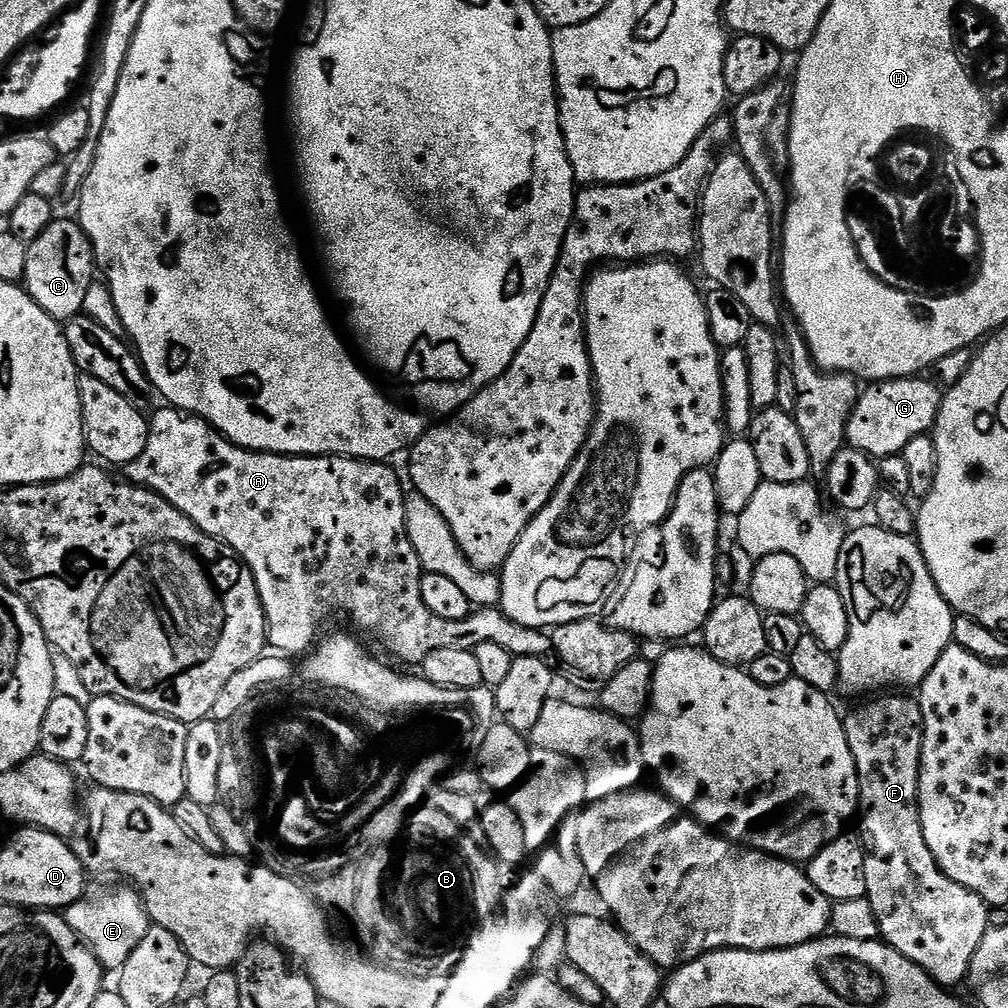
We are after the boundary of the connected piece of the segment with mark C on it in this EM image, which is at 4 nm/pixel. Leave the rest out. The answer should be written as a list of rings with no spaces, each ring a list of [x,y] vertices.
[[[53,219],[51,224],[46,225],[38,234],[38,238],[34,238],[26,248],[24,253],[24,279],[22,287],[34,302],[38,302],[38,306],[42,306],[42,310],[46,310],[46,314],[50,314],[57,322],[67,322],[84,310],[84,299],[86,298],[86,290],[88,285],[93,283],[92,268],[94,272],[94,257],[92,255],[92,243],[88,241],[88,235],[80,228],[79,223],[75,219],[60,220]]]

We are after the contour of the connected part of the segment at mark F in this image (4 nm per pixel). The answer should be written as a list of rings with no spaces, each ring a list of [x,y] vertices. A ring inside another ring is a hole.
[[[880,694],[865,699],[868,700],[865,704],[858,705],[849,716],[843,717],[846,738],[854,754],[860,783],[858,831],[864,841],[866,897],[877,919],[879,939],[926,970],[928,977],[941,988],[952,990],[955,984],[963,980],[965,983],[969,979],[974,954],[978,946],[982,946],[982,938],[990,927],[990,905],[978,898],[978,894],[966,890],[966,886],[958,886],[958,882],[950,879],[938,866],[934,854],[930,854],[930,846],[926,846],[918,806],[924,723],[919,699],[912,697],[911,700],[908,696],[911,695]]]

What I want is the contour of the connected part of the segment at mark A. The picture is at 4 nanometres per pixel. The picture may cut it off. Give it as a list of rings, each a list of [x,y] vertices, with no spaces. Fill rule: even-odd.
[[[171,406],[163,407],[158,409],[156,413],[151,413],[148,425],[148,441],[142,450],[142,454],[138,454],[138,458],[134,458],[134,462],[127,465],[127,483],[137,484],[139,488],[148,488],[152,492],[158,493],[163,500],[175,506],[183,516],[194,521],[207,536],[213,536],[216,540],[220,540],[226,546],[235,550],[237,556],[244,561],[244,565],[254,574],[254,582],[258,586],[262,610],[268,623],[268,644],[271,647],[276,647],[277,649],[273,649],[277,653],[287,654],[289,657],[296,656],[299,652],[301,654],[307,653],[317,643],[318,635],[316,636],[316,631],[331,616],[340,616],[345,612],[348,615],[349,622],[354,627],[369,632],[390,655],[397,656],[398,659],[405,660],[408,664],[416,664],[416,666],[423,665],[427,656],[434,654],[434,650],[472,650],[482,642],[494,642],[497,646],[502,646],[502,650],[506,650],[513,658],[517,656],[544,658],[549,655],[547,652],[552,648],[553,654],[570,671],[577,672],[582,679],[589,680],[590,683],[596,684],[595,686],[603,686],[610,682],[610,678],[614,678],[614,674],[618,670],[622,670],[622,666],[626,666],[630,661],[637,659],[637,637],[630,635],[628,632],[616,632],[613,628],[609,628],[607,623],[596,618],[579,620],[573,624],[560,624],[557,628],[548,631],[543,628],[522,626],[509,618],[505,612],[500,611],[499,607],[481,608],[473,611],[472,615],[457,620],[438,618],[434,614],[430,614],[430,610],[426,610],[426,602],[422,602],[420,559],[408,537],[406,506],[404,505],[406,488],[400,485],[399,474],[394,469],[387,468],[389,466],[387,463],[354,460],[346,456],[286,456],[275,452],[249,452],[246,448],[239,448],[228,437],[220,435],[208,421],[200,419],[199,416],[194,416],[190,412],[181,412],[180,409]]]

